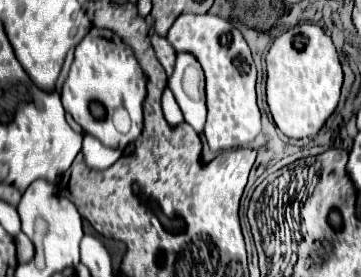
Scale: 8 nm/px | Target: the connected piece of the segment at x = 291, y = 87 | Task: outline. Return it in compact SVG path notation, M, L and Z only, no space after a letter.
M299 24L287 30L285 34L281 34L273 42L265 60L267 60L267 104L277 128L291 140L317 136L321 126L337 108L341 84L343 84L343 70L331 38L317 24Z

